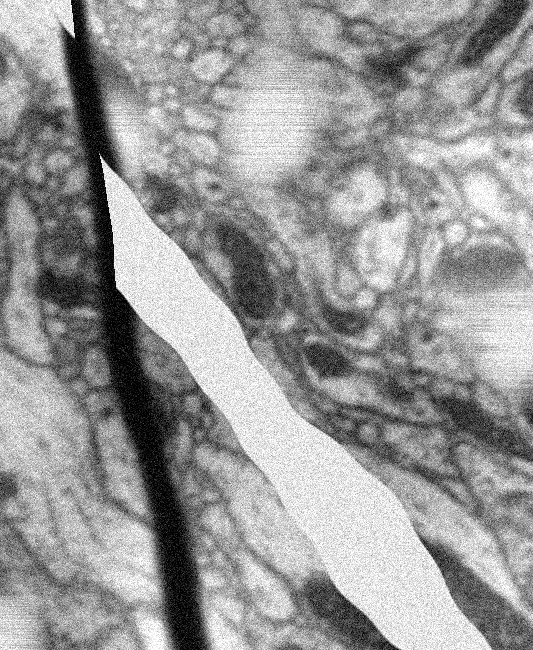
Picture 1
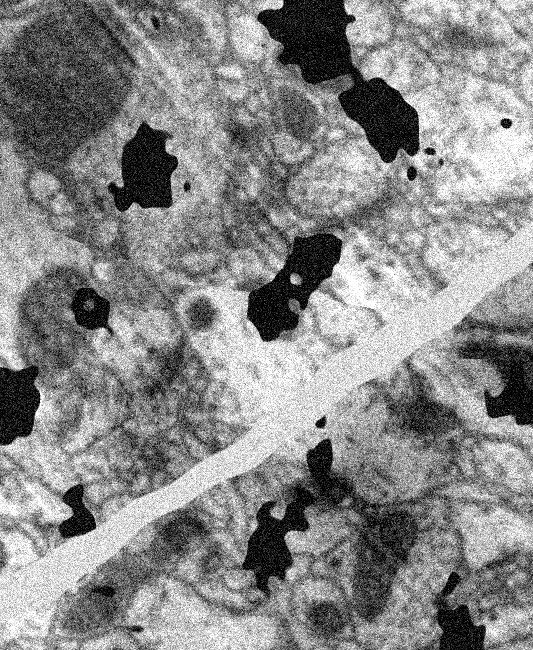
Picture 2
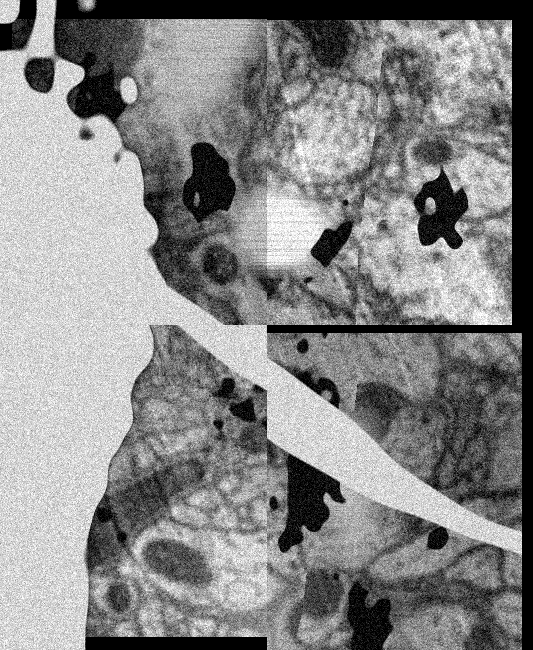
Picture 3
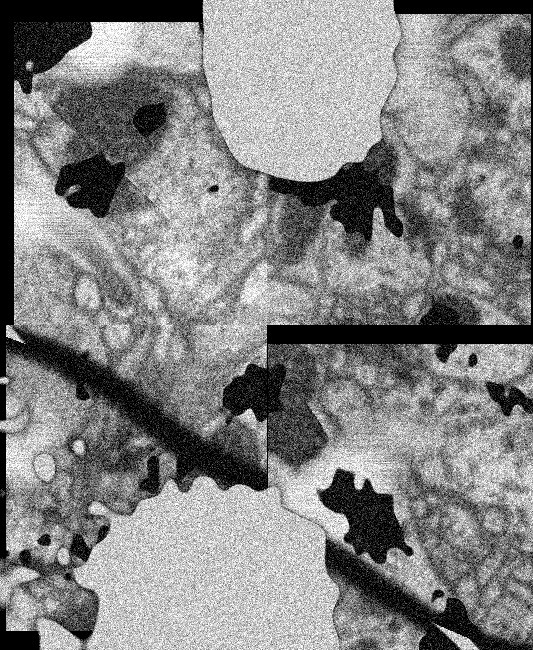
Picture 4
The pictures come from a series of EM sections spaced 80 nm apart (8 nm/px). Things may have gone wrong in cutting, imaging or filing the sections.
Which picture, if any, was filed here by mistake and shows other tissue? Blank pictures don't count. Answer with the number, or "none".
1

